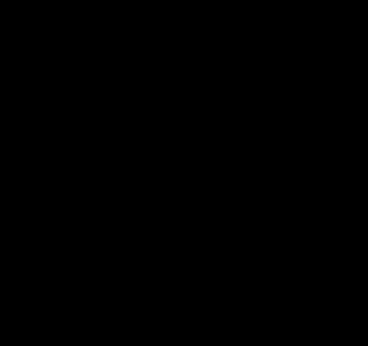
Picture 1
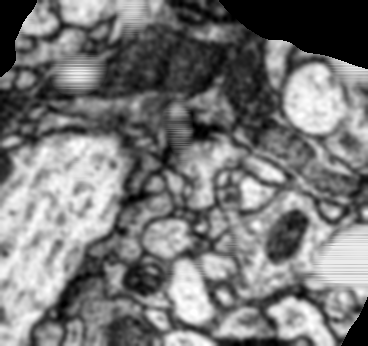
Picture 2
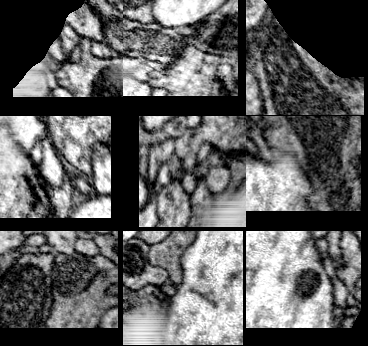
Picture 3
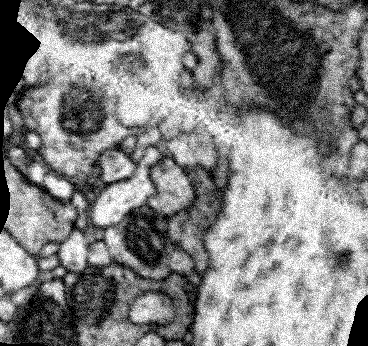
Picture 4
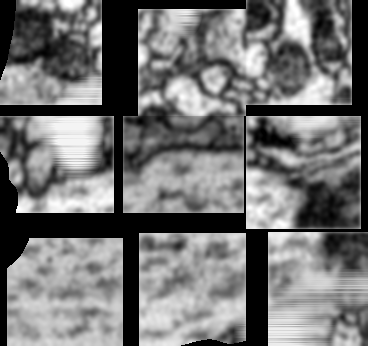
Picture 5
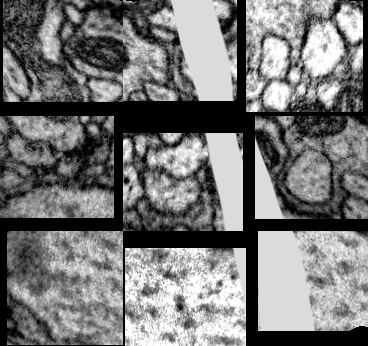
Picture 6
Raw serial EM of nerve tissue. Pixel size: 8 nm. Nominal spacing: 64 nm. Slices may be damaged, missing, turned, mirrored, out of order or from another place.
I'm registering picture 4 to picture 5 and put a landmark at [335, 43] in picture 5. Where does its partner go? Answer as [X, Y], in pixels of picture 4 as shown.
[104, 13]

